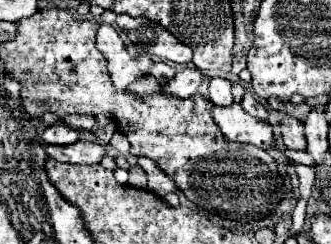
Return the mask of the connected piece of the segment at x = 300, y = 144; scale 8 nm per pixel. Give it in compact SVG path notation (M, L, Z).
M285 118L281 124L281 134L287 148L305 152L305 132L303 132L303 124L297 118Z

